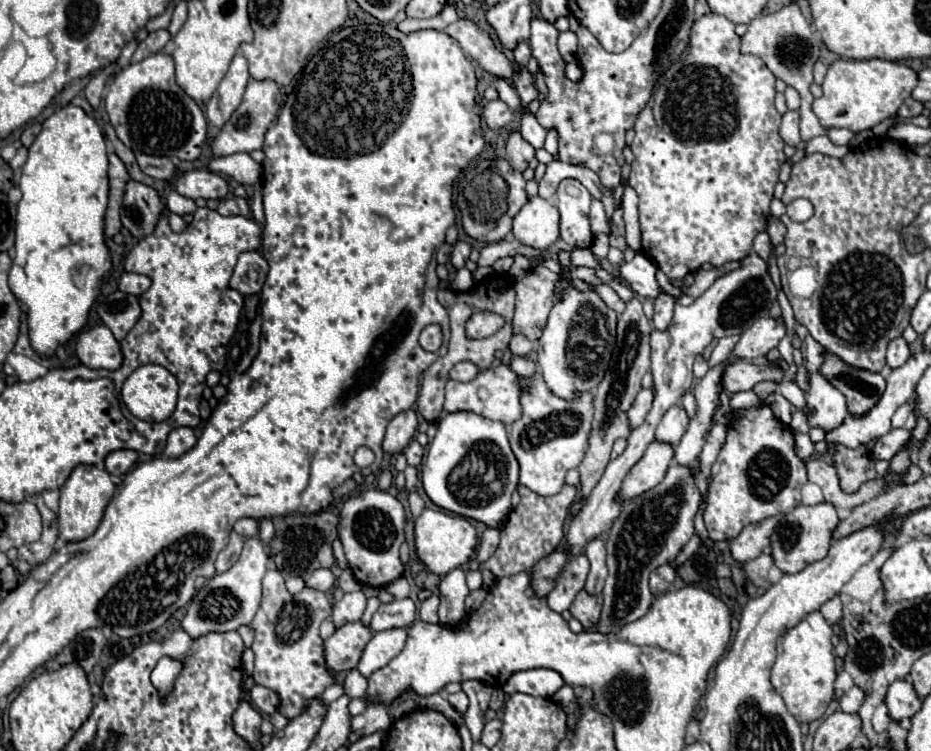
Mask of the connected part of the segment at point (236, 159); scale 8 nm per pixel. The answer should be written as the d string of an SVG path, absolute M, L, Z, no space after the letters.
M234 153L226 157L214 157L208 163L208 169L214 173L226 173L242 185L254 185L262 177L262 167L248 153Z

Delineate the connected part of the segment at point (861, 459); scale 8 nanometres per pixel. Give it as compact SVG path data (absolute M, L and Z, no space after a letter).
M842 445L834 447L834 465L838 467L840 485L844 491L856 491L866 479L874 479L874 457L866 447L848 449Z

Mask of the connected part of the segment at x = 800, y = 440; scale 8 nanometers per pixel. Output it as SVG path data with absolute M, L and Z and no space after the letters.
M796 433L796 455L802 461L808 461L814 455L814 443L810 441L810 437L806 433Z

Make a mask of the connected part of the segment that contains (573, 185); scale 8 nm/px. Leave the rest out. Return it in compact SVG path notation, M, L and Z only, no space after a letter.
M564 179L558 187L558 211L560 211L560 239L566 241L570 247L590 247L594 241L590 229L590 203L592 195L578 179Z

